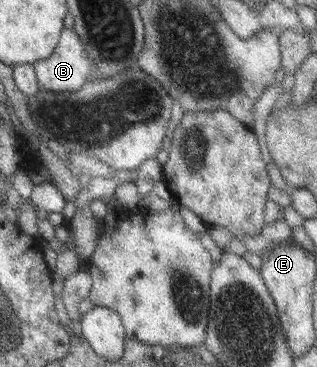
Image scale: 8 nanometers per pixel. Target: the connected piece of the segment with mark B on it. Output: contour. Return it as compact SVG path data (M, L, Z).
M72 27L64 28L58 40L57 46L45 60L32 64L35 80L40 90L75 92L83 86L92 71L92 64L85 58L84 47Z

